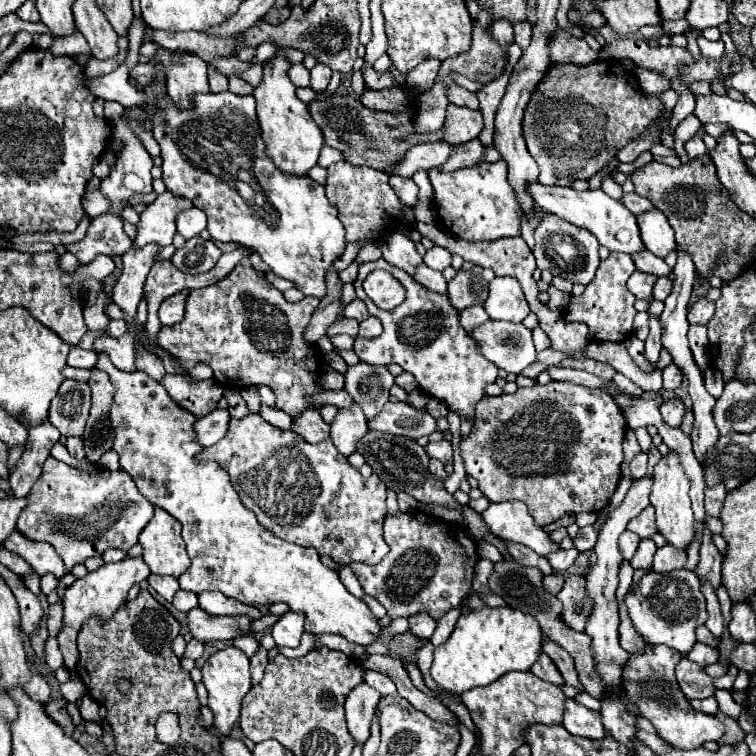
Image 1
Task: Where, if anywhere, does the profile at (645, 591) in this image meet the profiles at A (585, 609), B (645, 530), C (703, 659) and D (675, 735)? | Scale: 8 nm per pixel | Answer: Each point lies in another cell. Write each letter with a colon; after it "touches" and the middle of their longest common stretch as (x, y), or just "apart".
A: apart
B: apart
C: touches (692, 647)
D: touches (666, 646)

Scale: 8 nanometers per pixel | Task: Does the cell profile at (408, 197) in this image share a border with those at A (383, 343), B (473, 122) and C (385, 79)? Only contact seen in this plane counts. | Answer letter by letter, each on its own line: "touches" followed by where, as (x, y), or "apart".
A: apart
B: apart
C: apart

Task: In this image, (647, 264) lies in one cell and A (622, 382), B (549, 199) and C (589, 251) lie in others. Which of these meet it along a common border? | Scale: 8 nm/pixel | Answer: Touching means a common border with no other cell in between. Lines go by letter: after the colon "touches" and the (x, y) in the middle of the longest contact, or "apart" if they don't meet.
A: apart
B: touches (639, 252)
C: apart

